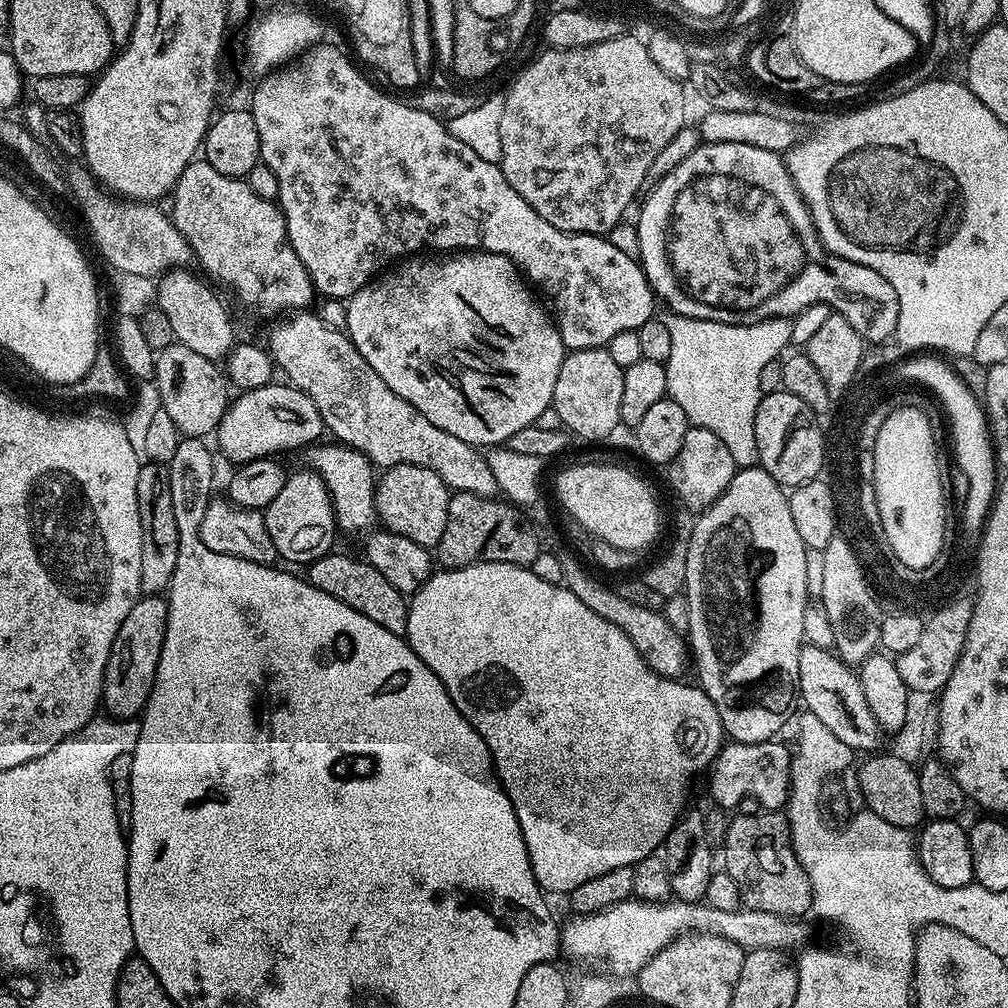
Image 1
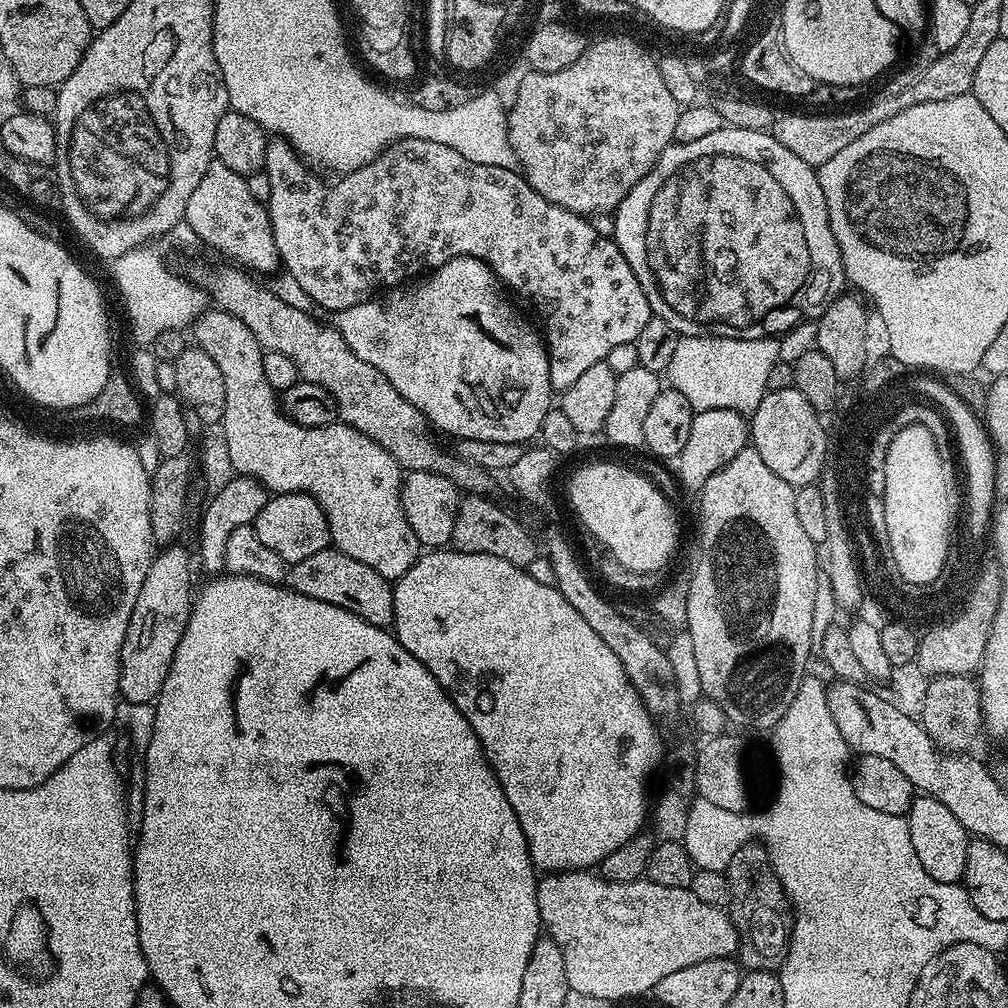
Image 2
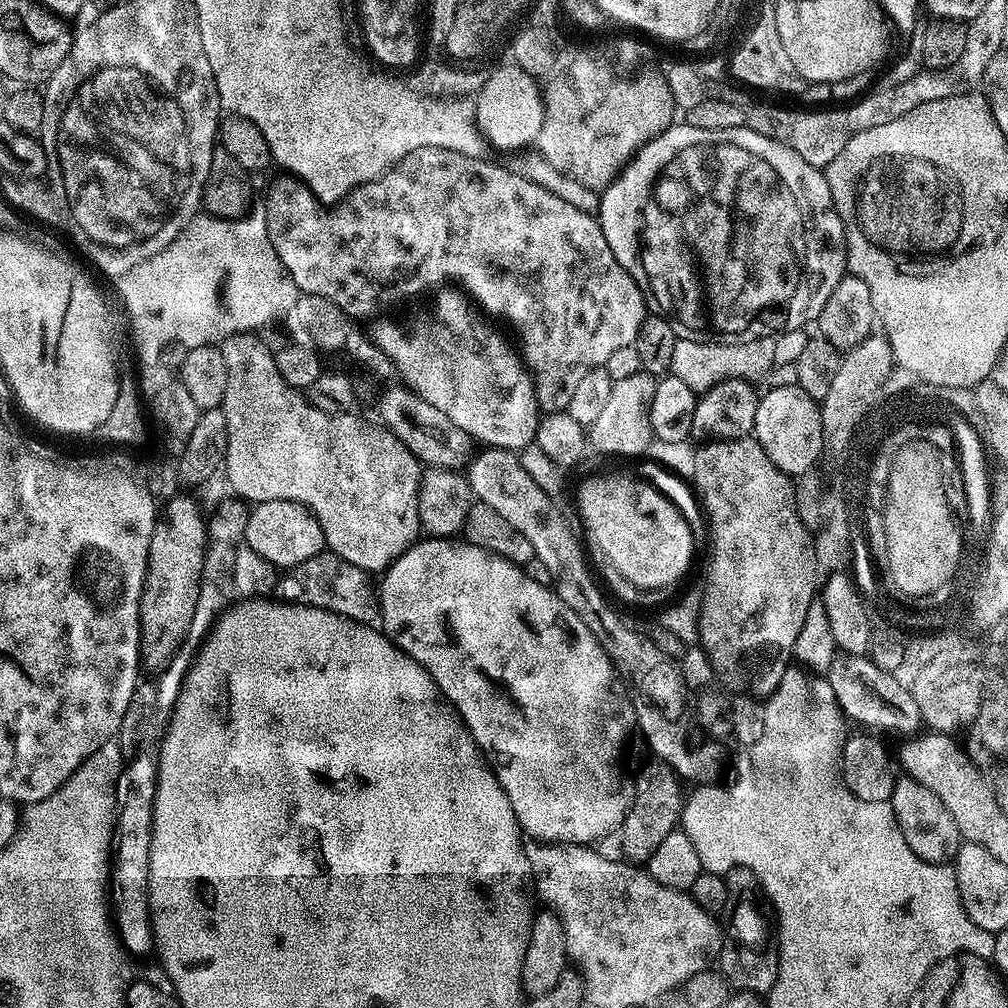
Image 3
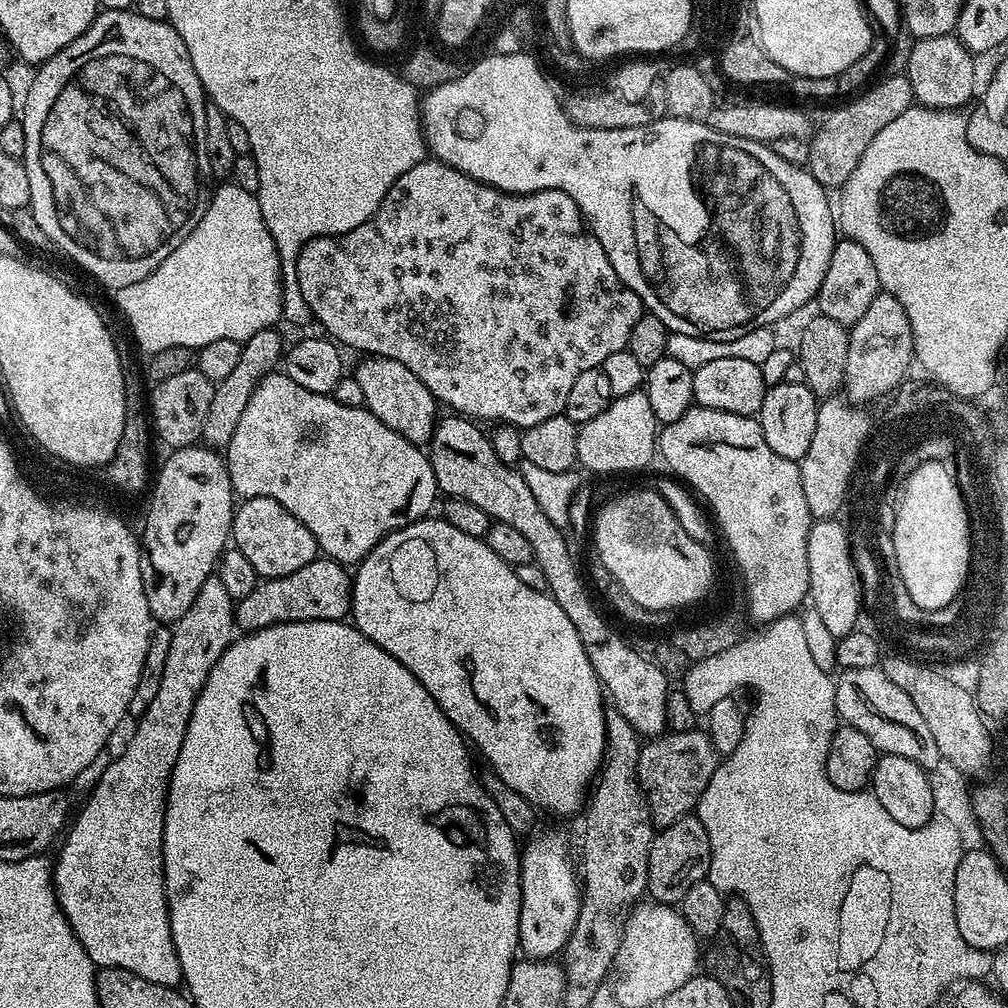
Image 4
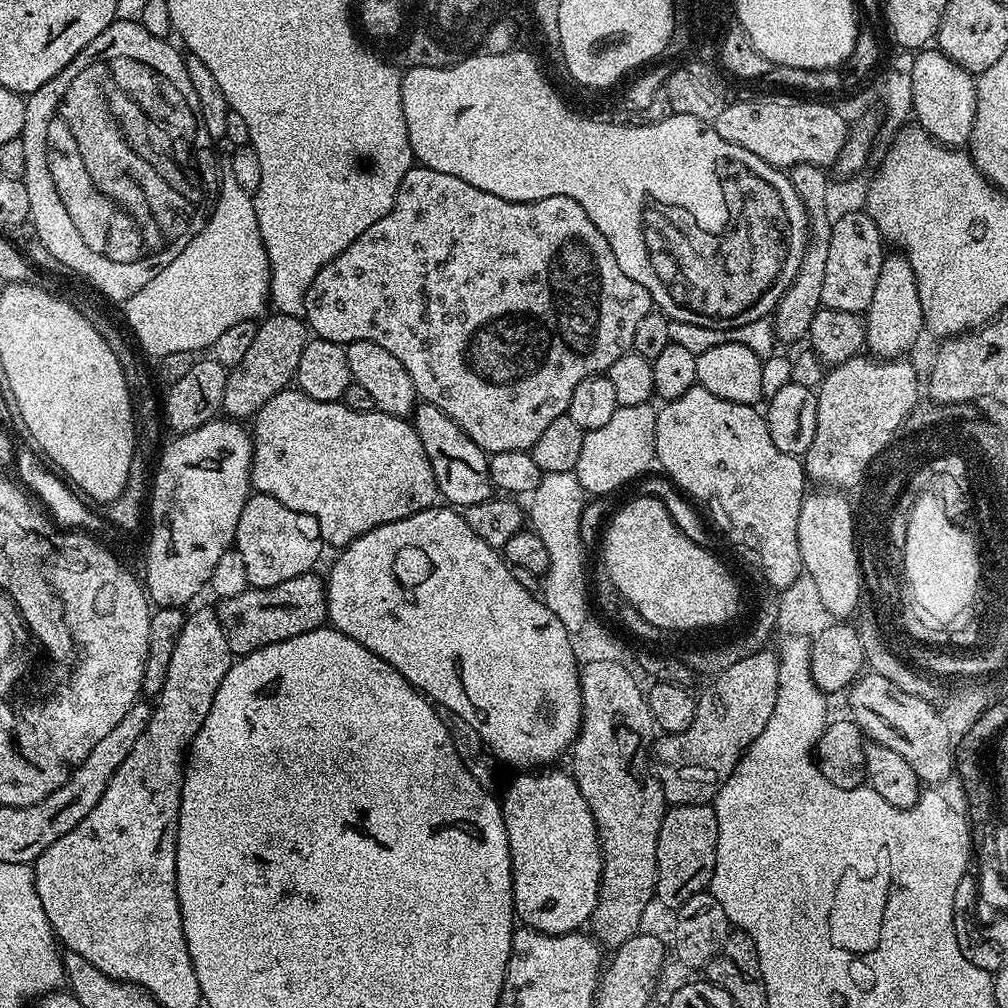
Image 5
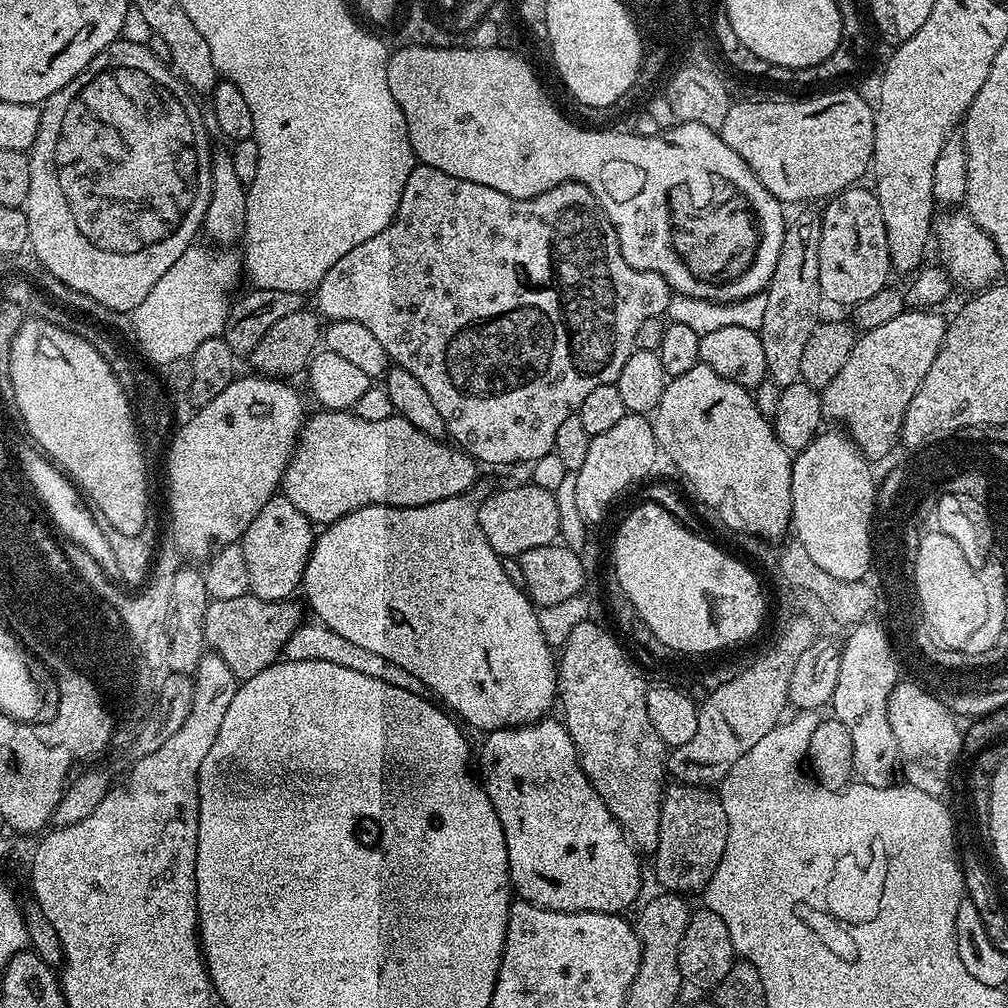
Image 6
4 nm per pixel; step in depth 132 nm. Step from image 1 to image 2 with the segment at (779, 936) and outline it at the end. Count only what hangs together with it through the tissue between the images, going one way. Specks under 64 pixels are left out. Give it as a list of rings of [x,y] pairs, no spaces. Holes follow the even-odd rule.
[[[577,870],[541,875],[536,886],[536,897],[538,898],[538,910],[543,931],[556,943],[558,950],[562,950],[562,962],[566,962],[566,978],[569,989],[604,1000],[609,1000],[615,992],[621,990],[629,993],[639,992],[640,989],[647,988],[649,984],[652,984],[653,980],[666,978],[666,974],[674,974],[674,970],[686,970],[686,966],[694,966],[694,962],[706,962],[723,956],[731,957],[732,951],[738,946],[741,947],[742,944],[740,933],[732,925],[732,917],[728,915],[727,911],[714,906],[706,906],[706,902],[694,898],[691,887],[658,886],[651,884],[647,878],[641,878],[634,882],[610,882],[595,871]]]

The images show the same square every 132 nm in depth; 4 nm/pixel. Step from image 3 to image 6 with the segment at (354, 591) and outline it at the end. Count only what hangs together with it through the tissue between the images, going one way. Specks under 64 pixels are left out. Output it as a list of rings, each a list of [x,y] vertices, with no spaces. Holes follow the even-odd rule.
[[[254,595],[209,600],[205,610],[204,643],[230,666],[237,681],[254,678],[281,659],[283,648],[302,623],[295,599],[263,600]]]

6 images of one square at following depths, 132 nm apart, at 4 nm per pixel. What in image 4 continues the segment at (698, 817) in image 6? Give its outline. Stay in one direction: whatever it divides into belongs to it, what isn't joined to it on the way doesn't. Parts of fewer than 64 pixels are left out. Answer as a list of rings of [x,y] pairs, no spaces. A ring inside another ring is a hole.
[[[695,814],[679,816],[673,824],[663,825],[652,837],[647,895],[657,904],[679,905],[680,900],[686,898],[686,890],[690,890],[690,886],[694,886],[694,882],[705,879],[709,870],[710,837],[706,834],[706,826]]]

